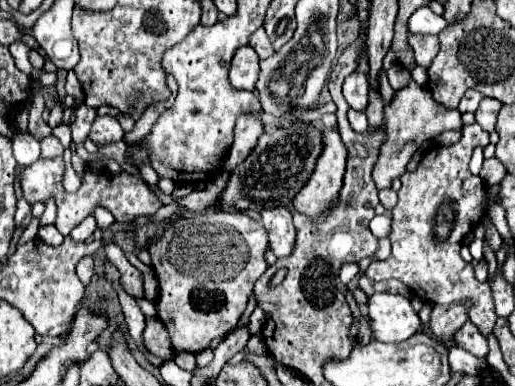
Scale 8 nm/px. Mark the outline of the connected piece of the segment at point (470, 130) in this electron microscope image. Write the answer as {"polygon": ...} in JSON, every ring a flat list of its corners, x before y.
{"polygon":[[474,122,462,128,460,142,452,146,432,146,424,152,414,172,400,176,402,188,398,192,398,204,392,214,392,254,384,262,372,262,366,268,366,276,372,280,396,278,404,282,418,298,432,304,466,304,468,316,482,336,492,334,496,312,492,292,486,282,478,282,472,272,472,264,460,256,464,236,484,216,484,182,468,170,472,150,486,146,488,134]]}

